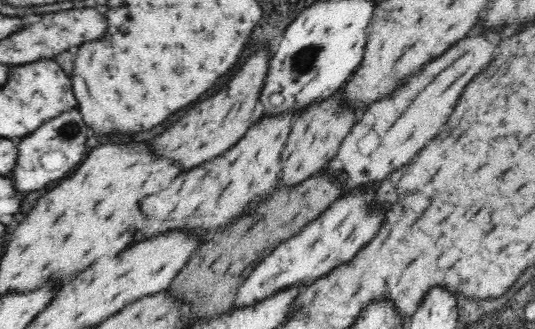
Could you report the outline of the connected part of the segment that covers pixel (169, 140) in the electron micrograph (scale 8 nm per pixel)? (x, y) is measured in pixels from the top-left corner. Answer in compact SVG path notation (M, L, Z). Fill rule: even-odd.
M257 50L253 56L249 56L241 64L239 72L215 96L193 106L183 118L179 118L167 132L163 132L157 138L155 152L159 156L179 162L187 170L199 166L203 160L215 158L217 154L229 150L239 138L243 138L243 134L249 128L249 122L253 118L253 108L259 104L259 96L265 85L271 60L270 50Z

